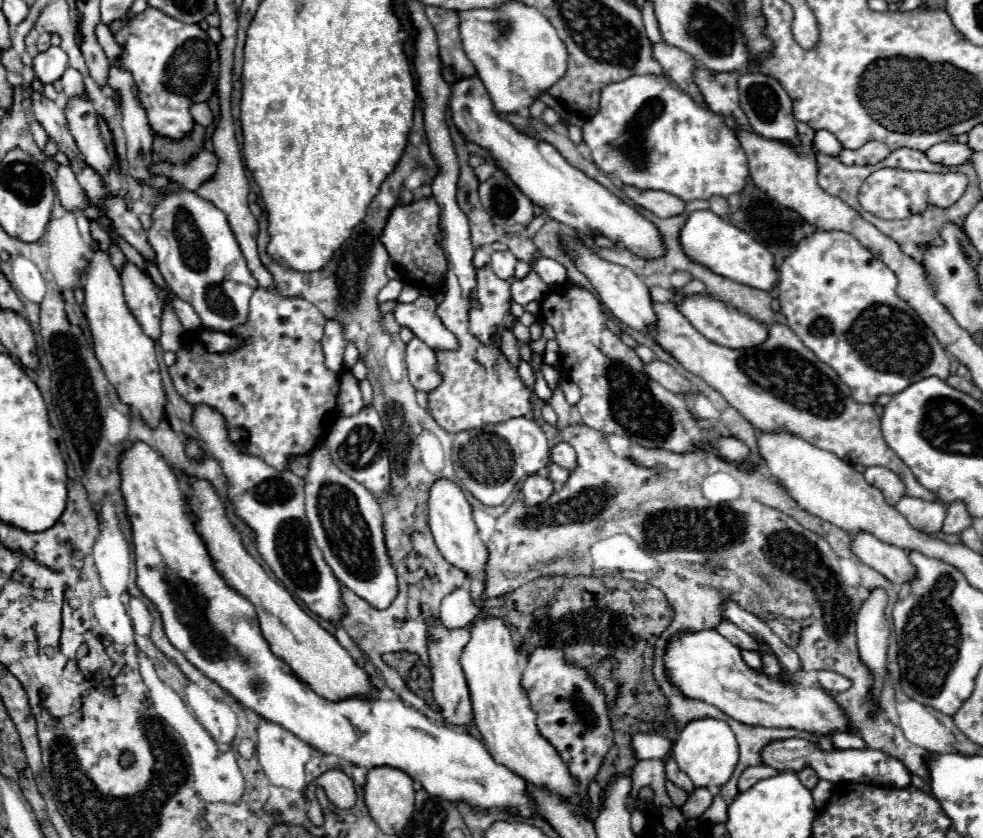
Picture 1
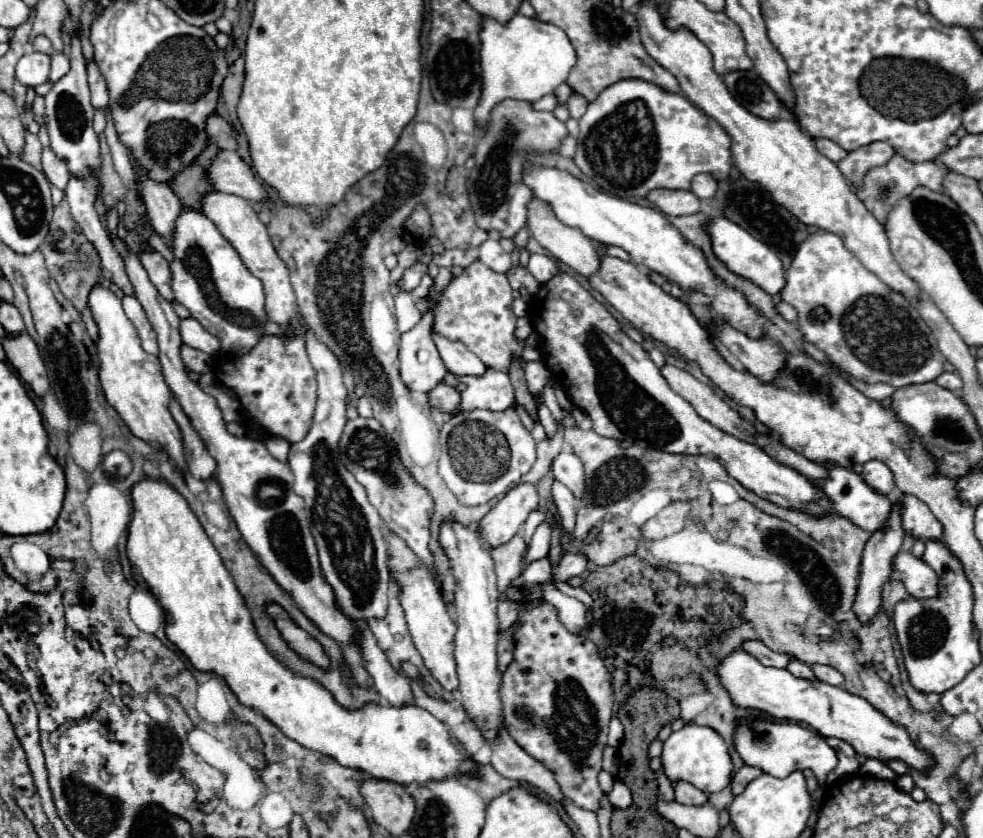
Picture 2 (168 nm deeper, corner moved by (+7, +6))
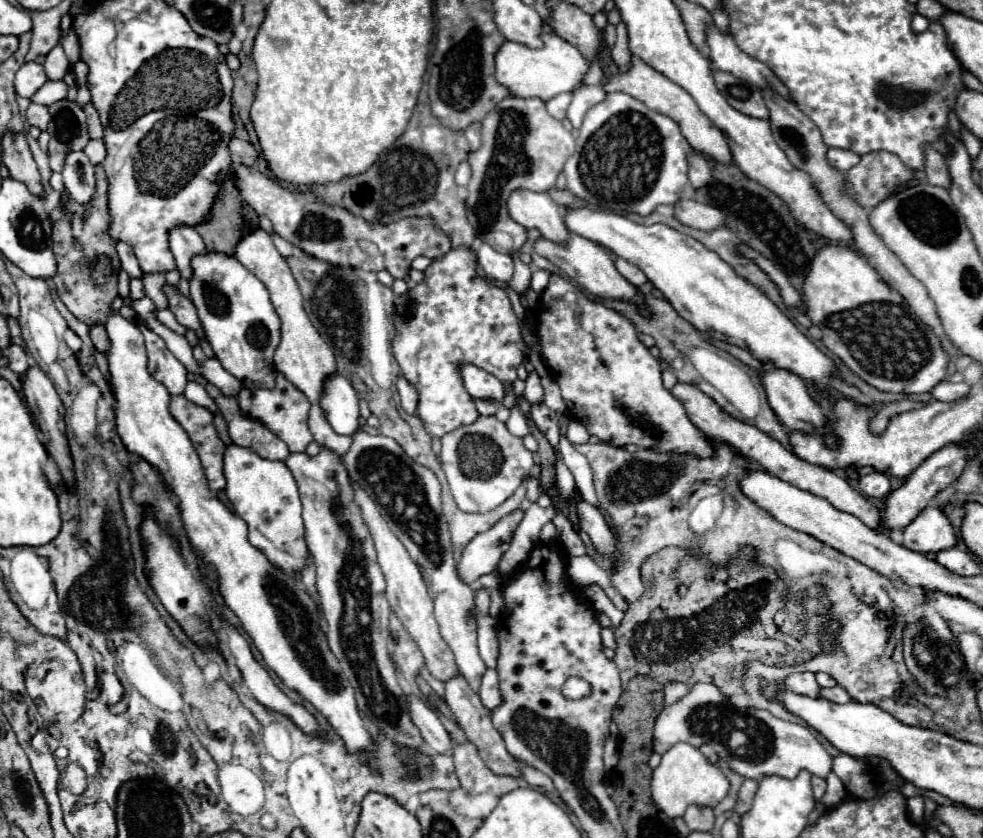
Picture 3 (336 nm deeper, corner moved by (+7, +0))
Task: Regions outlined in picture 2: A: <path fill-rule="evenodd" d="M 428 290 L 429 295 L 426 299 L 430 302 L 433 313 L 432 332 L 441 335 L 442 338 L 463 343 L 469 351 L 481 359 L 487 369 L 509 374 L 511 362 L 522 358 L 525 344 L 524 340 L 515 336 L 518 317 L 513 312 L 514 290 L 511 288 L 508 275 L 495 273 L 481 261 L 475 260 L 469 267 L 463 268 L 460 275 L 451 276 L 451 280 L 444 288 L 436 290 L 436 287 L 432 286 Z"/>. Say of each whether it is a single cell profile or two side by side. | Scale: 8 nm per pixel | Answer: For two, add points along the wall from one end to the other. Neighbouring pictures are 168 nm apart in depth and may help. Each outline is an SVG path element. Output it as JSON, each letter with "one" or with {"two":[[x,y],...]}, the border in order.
{"A":"one"}

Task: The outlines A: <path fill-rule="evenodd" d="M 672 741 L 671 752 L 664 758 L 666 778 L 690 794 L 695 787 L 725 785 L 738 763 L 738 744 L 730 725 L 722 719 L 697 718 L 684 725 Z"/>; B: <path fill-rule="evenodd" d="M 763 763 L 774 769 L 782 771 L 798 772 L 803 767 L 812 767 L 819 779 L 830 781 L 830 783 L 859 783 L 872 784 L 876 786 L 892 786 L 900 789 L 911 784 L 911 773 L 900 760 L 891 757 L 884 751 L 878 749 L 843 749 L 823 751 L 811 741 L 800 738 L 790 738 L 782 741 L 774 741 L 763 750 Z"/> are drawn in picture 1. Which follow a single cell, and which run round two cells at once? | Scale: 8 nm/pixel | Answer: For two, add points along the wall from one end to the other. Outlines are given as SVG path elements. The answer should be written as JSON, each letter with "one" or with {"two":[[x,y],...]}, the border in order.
{"A":{"two":[[669,755],[681,770],[695,786]]},"B":"one"}

